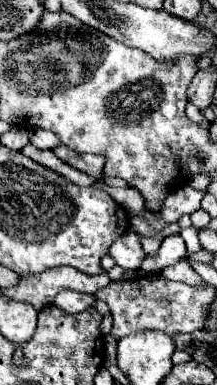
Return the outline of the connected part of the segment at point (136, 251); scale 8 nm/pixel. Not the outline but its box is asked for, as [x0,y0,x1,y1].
[109,231,145,269]

